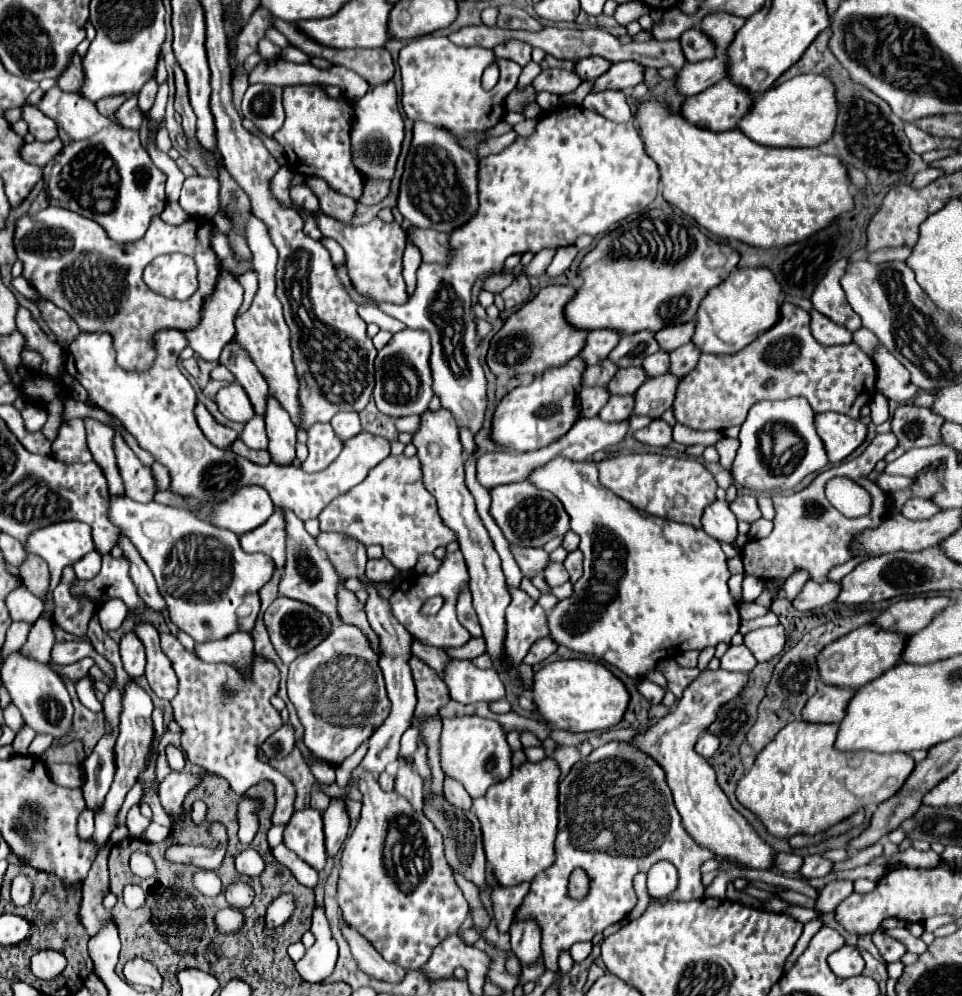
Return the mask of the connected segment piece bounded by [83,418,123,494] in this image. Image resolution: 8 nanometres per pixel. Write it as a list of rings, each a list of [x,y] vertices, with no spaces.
[[[85,418],[83,422],[87,428],[89,450],[95,458],[95,462],[105,472],[105,478],[109,482],[109,492],[111,494],[123,494],[123,480],[117,472],[115,454],[113,454],[113,428],[95,420],[95,418]]]

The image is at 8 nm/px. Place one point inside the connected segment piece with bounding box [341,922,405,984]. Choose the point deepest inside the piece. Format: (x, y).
(367, 959)

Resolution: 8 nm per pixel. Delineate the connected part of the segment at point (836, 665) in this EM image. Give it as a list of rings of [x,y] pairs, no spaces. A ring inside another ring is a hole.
[[[873,624],[861,626],[841,636],[837,642],[831,642],[829,646],[825,646],[825,650],[821,650],[821,654],[817,656],[817,670],[821,674],[821,682],[833,684],[839,688],[857,690],[869,684],[871,680],[875,680],[877,676],[881,676],[883,672],[887,672],[889,668],[893,668],[901,658],[903,646],[905,646],[903,634],[885,632]]]

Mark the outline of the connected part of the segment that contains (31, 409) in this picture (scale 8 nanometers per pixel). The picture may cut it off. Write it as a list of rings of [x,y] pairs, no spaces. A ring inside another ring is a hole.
[[[33,404],[33,406],[27,406],[23,410],[23,420],[25,420],[25,428],[27,430],[41,430],[41,426],[45,426],[47,422],[47,414],[45,414],[45,408],[39,406],[39,404]]]

